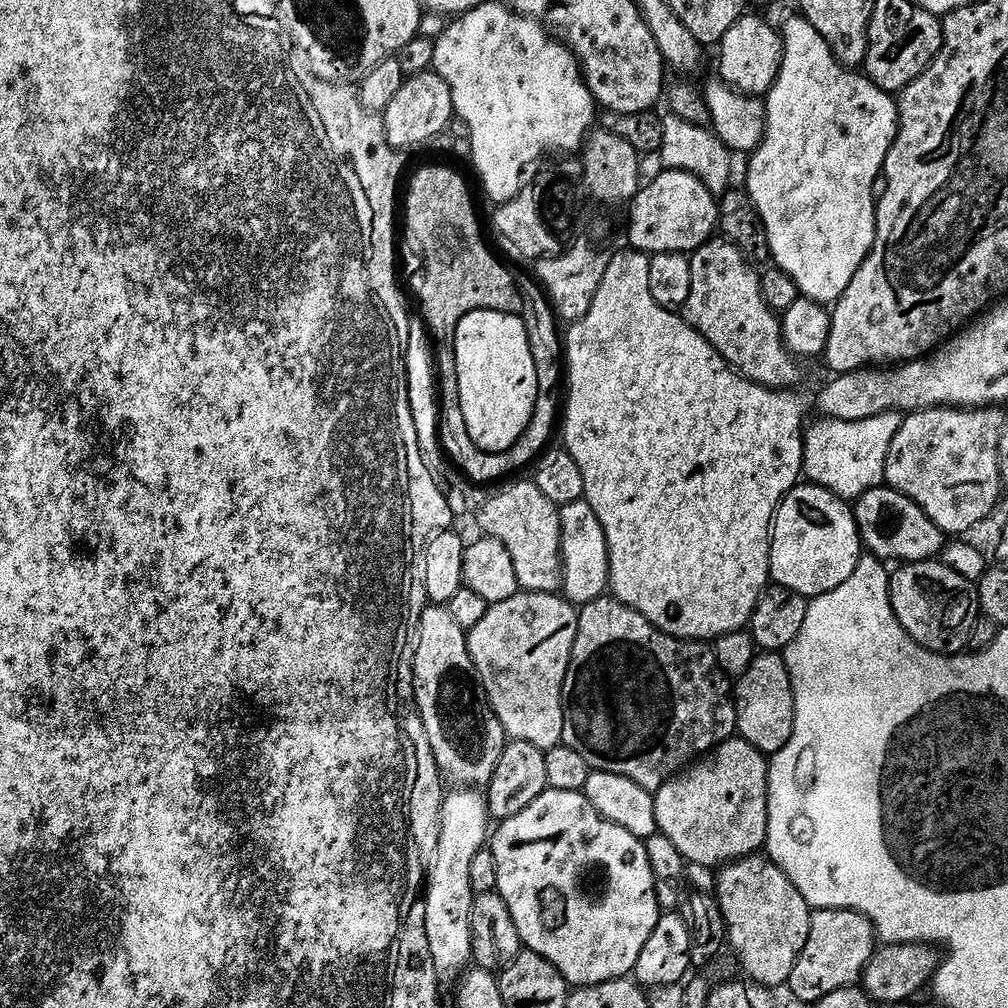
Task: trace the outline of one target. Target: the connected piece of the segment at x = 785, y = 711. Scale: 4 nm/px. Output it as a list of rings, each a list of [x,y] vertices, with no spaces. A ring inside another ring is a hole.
[[[760,654],[739,677],[740,685],[736,688],[736,724],[740,727],[739,735],[748,744],[762,754],[775,755],[785,745],[787,728],[776,738],[778,720],[791,718],[794,711],[792,699],[792,677],[788,674],[788,665],[780,654]]]

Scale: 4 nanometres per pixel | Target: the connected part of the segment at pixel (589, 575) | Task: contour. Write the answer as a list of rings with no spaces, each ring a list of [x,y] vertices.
[[[581,498],[563,505],[560,513],[560,554],[562,557],[562,596],[573,606],[590,604],[601,599],[610,588],[610,562],[606,534],[588,505]]]

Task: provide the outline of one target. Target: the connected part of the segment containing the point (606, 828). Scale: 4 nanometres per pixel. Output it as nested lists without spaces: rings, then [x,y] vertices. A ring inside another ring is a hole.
[[[545,787],[529,800],[532,801],[521,812],[513,811],[507,818],[501,819],[499,821],[500,829],[497,832],[495,829],[490,836],[490,851],[496,867],[495,891],[500,893],[510,910],[510,914],[516,920],[516,929],[520,932],[523,947],[529,952],[537,952],[545,960],[551,962],[572,986],[605,983],[608,980],[631,977],[636,971],[639,955],[642,954],[644,946],[646,946],[644,940],[650,938],[660,917],[656,891],[652,889],[654,877],[651,862],[648,860],[647,847],[643,843],[639,844],[640,840],[622,826],[612,824],[598,815],[584,797],[583,791],[567,792],[566,790]]]

